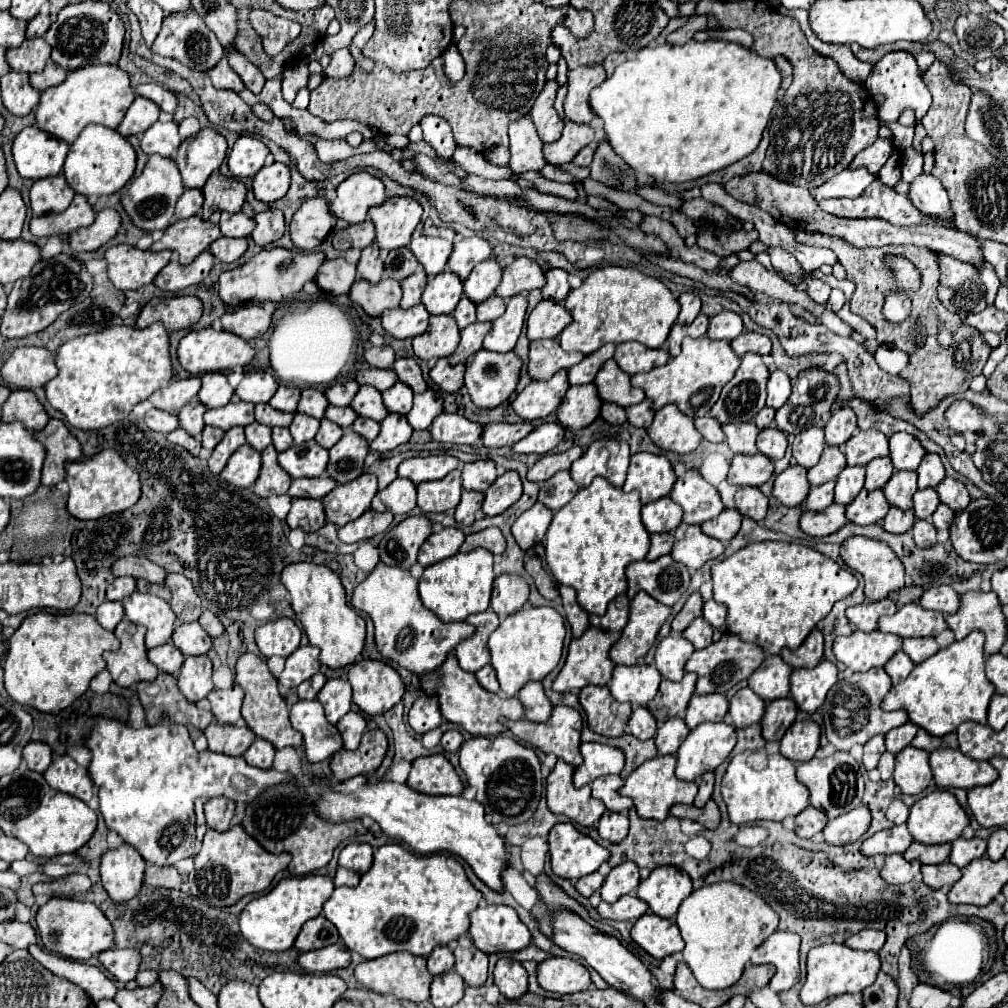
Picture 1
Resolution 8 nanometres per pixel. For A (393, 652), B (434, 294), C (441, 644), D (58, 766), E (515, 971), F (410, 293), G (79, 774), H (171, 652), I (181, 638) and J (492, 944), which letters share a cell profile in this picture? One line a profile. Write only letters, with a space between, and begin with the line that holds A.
A C
B
D G
E
F
H
I
J

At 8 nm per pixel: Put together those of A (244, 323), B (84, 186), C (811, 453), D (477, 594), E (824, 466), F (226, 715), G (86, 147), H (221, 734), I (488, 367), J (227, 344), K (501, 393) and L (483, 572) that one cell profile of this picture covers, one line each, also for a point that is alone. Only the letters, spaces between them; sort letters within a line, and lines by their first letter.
A
B G
C
D L
E
F
H
I K
J

